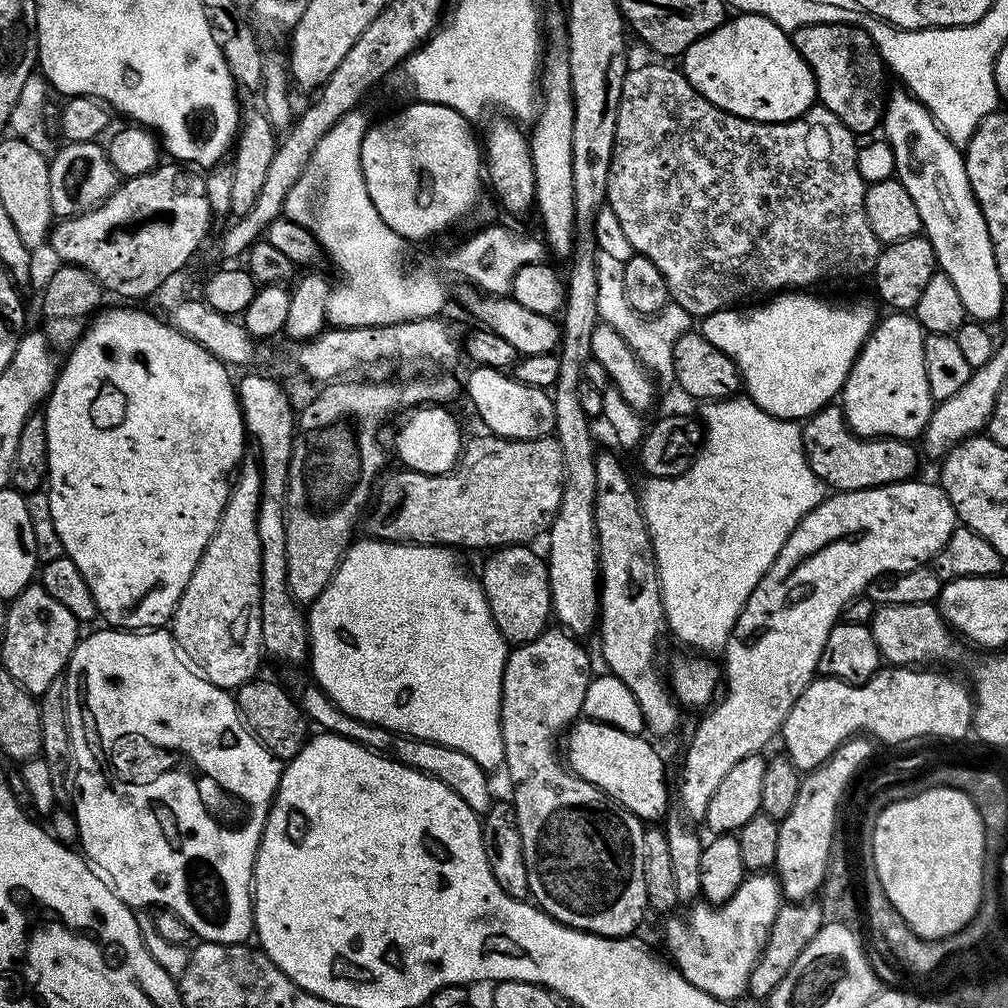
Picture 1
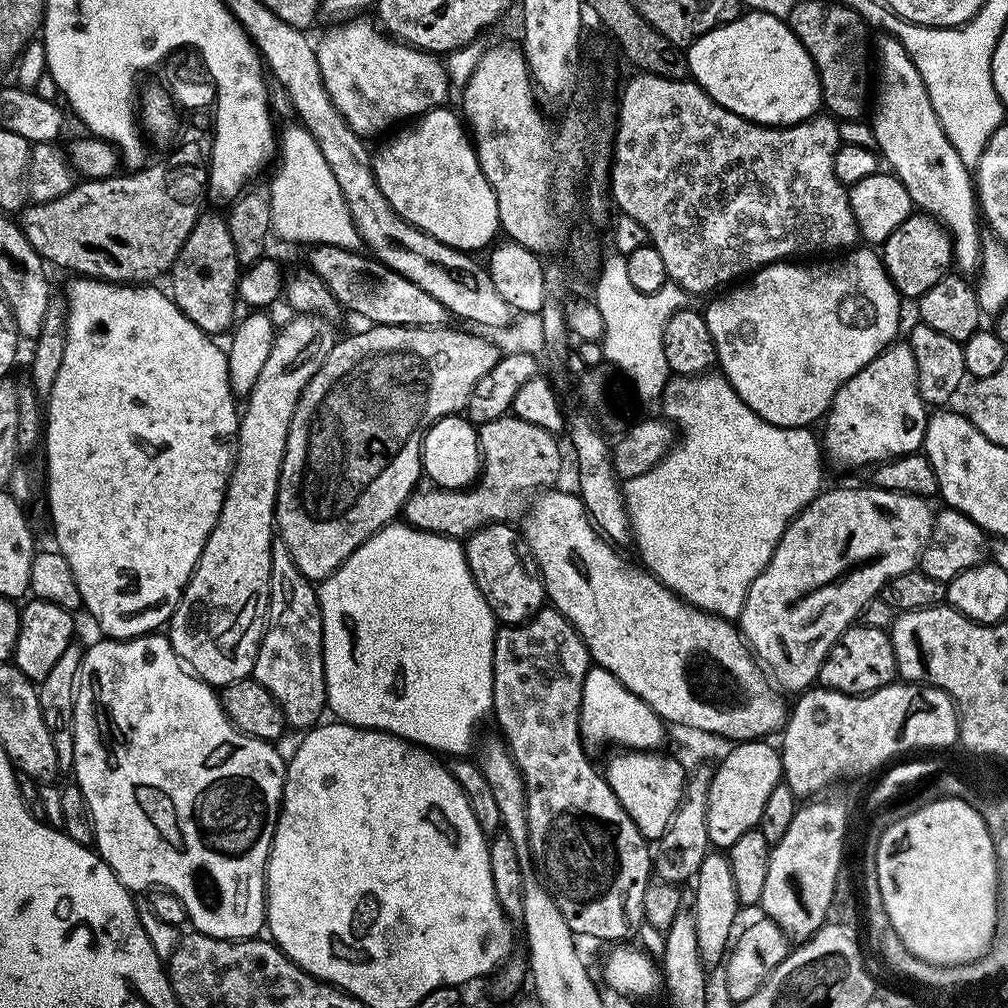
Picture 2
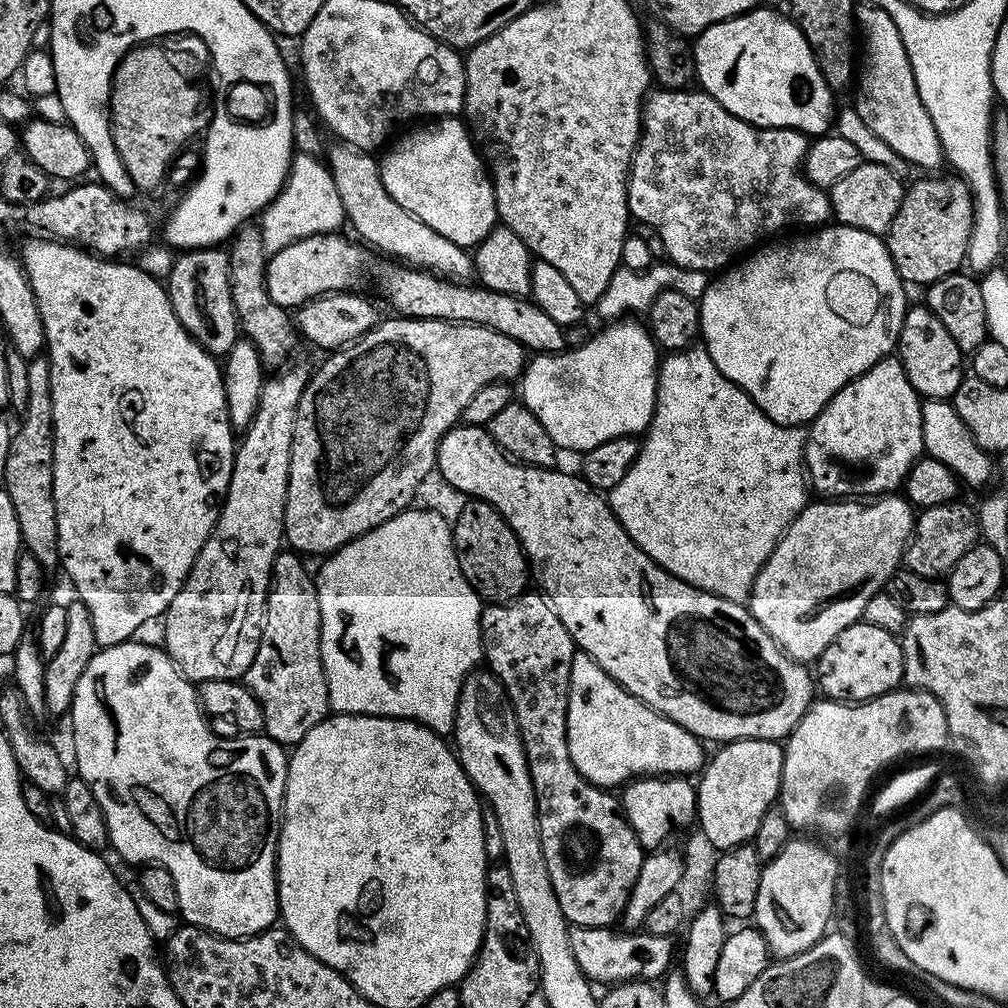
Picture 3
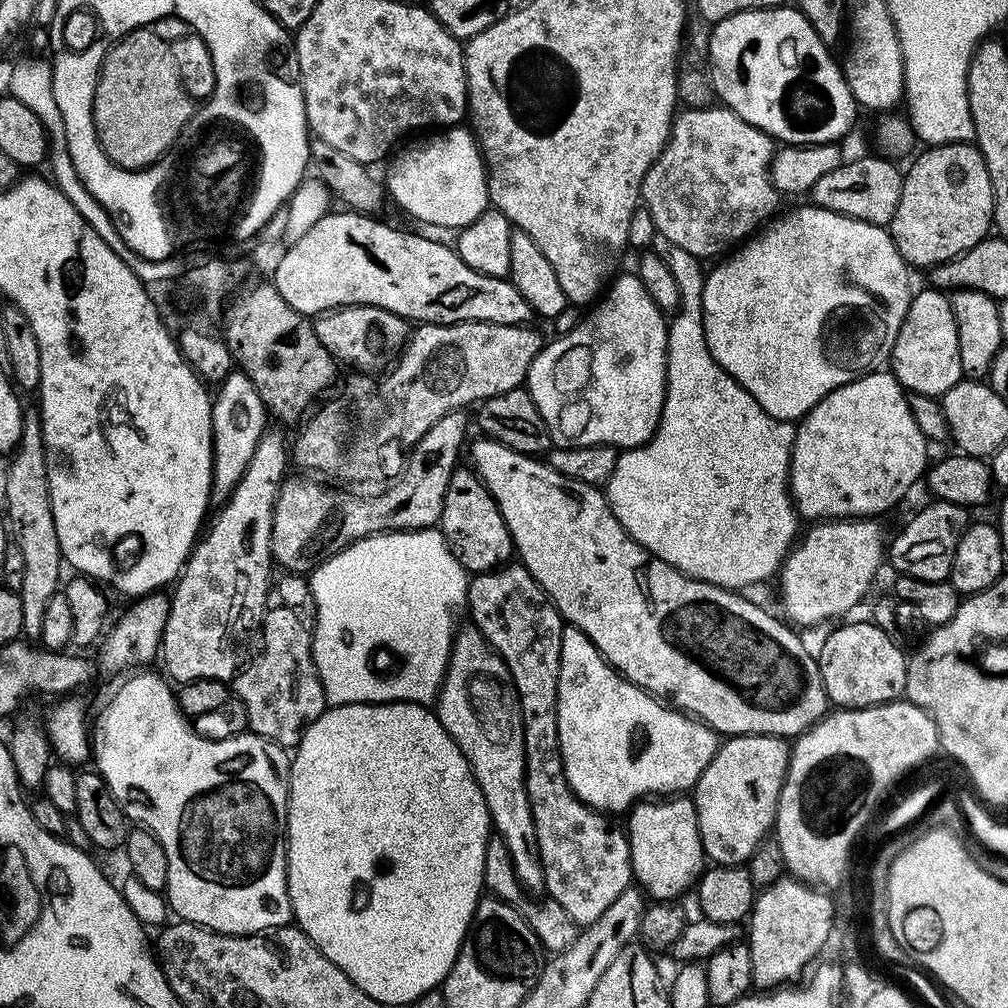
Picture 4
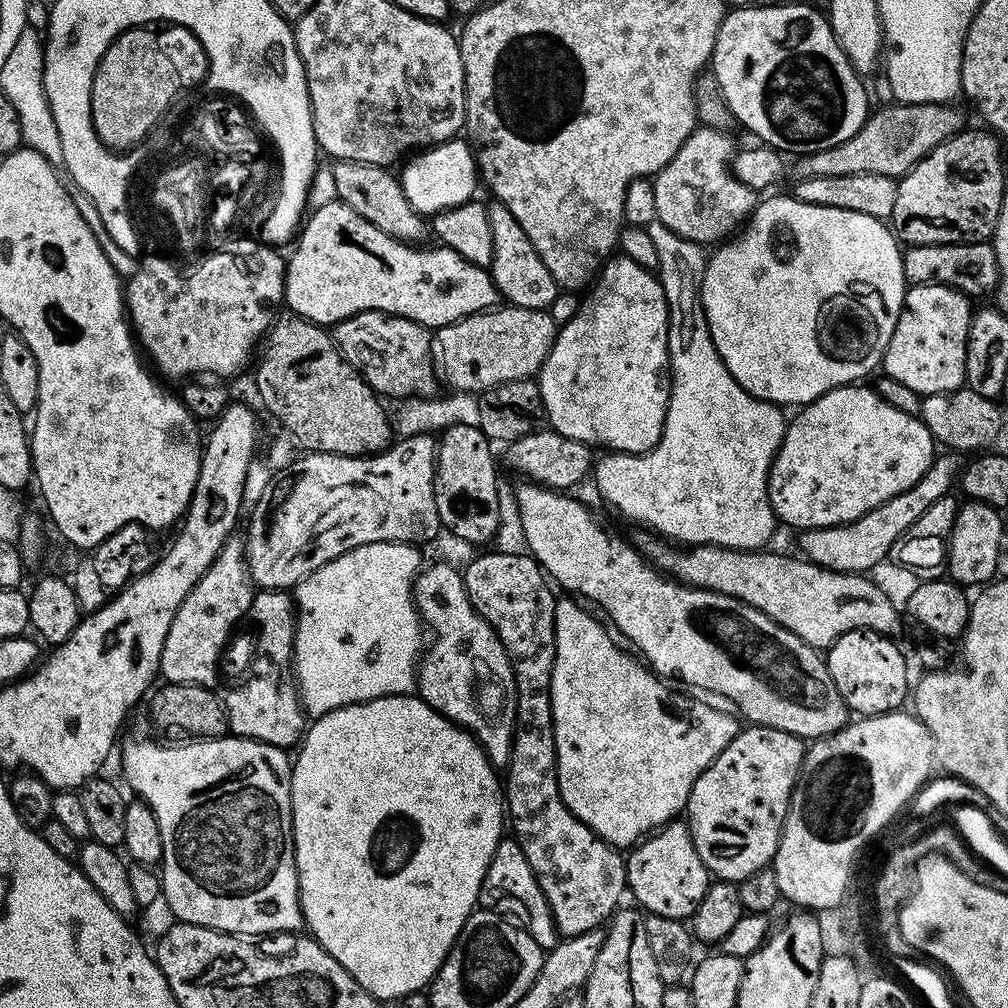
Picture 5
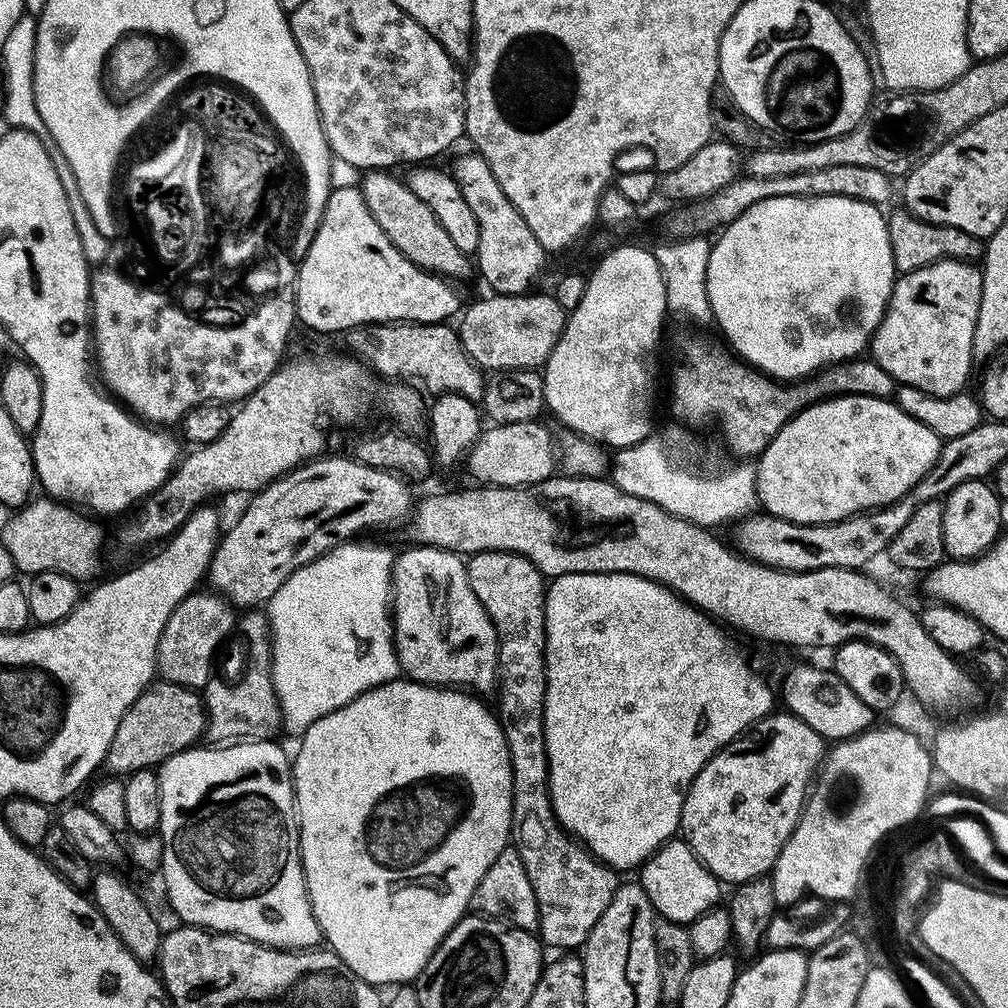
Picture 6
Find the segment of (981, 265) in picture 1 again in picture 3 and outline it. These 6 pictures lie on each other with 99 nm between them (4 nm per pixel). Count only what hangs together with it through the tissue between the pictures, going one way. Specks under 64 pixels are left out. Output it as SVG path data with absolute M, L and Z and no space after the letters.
M875 2L856 4L856 27L862 41L862 55L858 60L858 79L854 84L856 92L856 116L893 152L908 164L924 170L936 170L945 163L944 151L938 142L934 122L922 106L918 94L918 82L914 82L914 70L902 42L894 18L886 14Z

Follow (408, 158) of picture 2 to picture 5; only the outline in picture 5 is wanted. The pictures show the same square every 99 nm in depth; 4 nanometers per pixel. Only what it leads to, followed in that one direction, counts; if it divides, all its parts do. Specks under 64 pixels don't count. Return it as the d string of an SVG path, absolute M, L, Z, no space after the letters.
M453 138L441 144L433 144L430 148L417 151L408 162L398 172L398 179L410 206L418 213L445 212L448 208L465 204L477 195L478 165L467 139Z

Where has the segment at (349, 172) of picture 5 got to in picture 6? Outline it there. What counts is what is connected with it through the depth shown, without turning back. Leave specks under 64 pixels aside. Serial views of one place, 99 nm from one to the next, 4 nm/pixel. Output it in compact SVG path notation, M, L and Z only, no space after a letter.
M371 169L361 177L360 189L366 200L366 206L374 215L374 220L381 226L383 233L390 238L394 246L404 257L409 258L410 262L414 262L425 272L431 272L433 275L441 275L447 279L462 278L472 272L471 259L451 241L450 234L442 229L442 224L438 222L434 216L434 212L422 202L420 198L412 190L408 188L407 183L392 176L393 173L383 169Z

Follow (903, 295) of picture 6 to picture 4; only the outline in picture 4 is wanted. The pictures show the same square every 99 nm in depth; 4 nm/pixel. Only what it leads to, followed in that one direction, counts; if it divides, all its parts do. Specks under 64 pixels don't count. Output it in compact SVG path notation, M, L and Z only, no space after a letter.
M931 286L925 289L925 292L917 296L915 293L909 299L906 318L892 347L890 371L909 393L939 398L962 378L958 358L958 326L954 322L951 299Z

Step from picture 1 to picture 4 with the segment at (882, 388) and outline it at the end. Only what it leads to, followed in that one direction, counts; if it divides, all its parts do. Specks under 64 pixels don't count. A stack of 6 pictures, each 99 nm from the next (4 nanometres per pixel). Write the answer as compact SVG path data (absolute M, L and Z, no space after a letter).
M877 370L868 372L865 376L860 376L856 380L851 380L841 388L835 388L826 398L822 398L804 417L796 424L796 437L792 443L792 461L788 471L788 491L792 493L792 502L796 506L796 511L801 517L804 516L808 522L827 522L829 520L847 520L849 518L876 518L879 512L888 512L912 487L916 484L916 479L925 475L929 467L928 448L930 441L924 437L922 430L918 430L918 422L908 405L906 390L896 381L895 376L888 370Z

